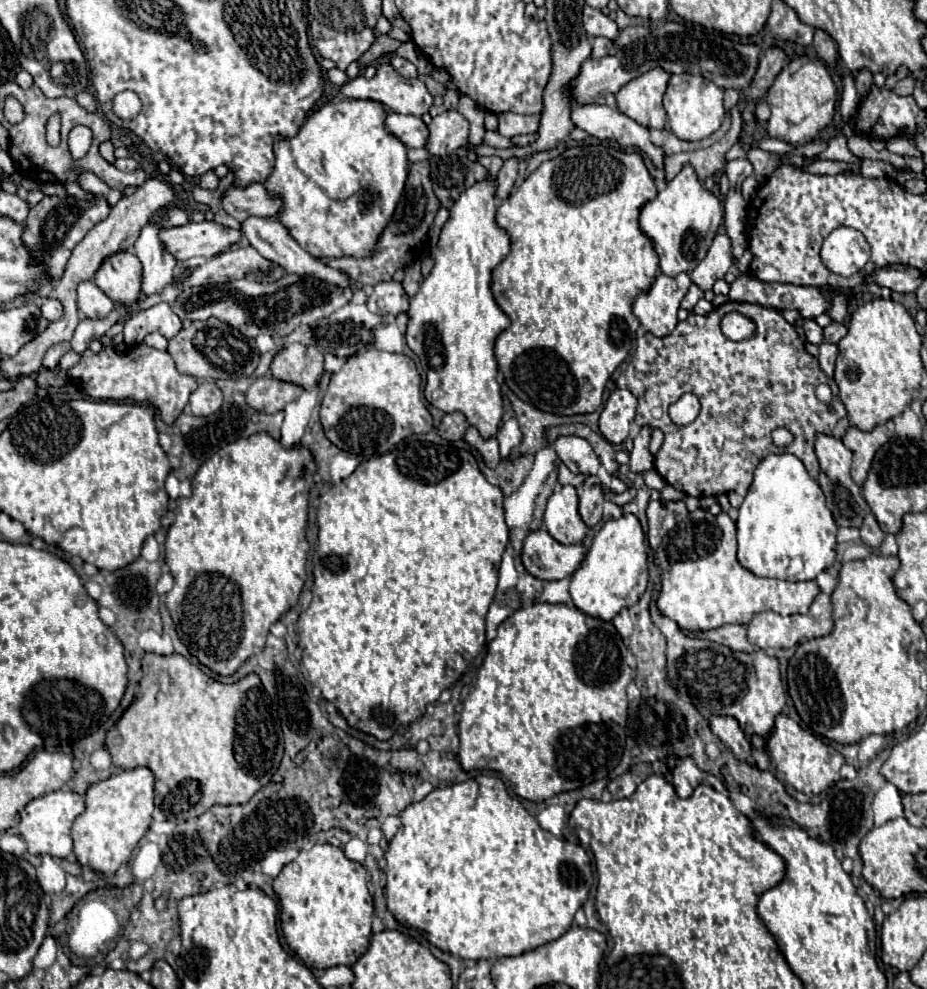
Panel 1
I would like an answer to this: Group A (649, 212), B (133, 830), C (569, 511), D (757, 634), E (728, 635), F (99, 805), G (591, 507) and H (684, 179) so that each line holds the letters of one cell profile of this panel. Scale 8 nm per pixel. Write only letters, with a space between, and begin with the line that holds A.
A H
B F
C
D
E
G

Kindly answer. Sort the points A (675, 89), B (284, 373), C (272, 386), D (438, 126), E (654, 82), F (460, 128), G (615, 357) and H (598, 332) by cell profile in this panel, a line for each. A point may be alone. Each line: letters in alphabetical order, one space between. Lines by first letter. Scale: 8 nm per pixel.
A
B
C
D F
E
G H

